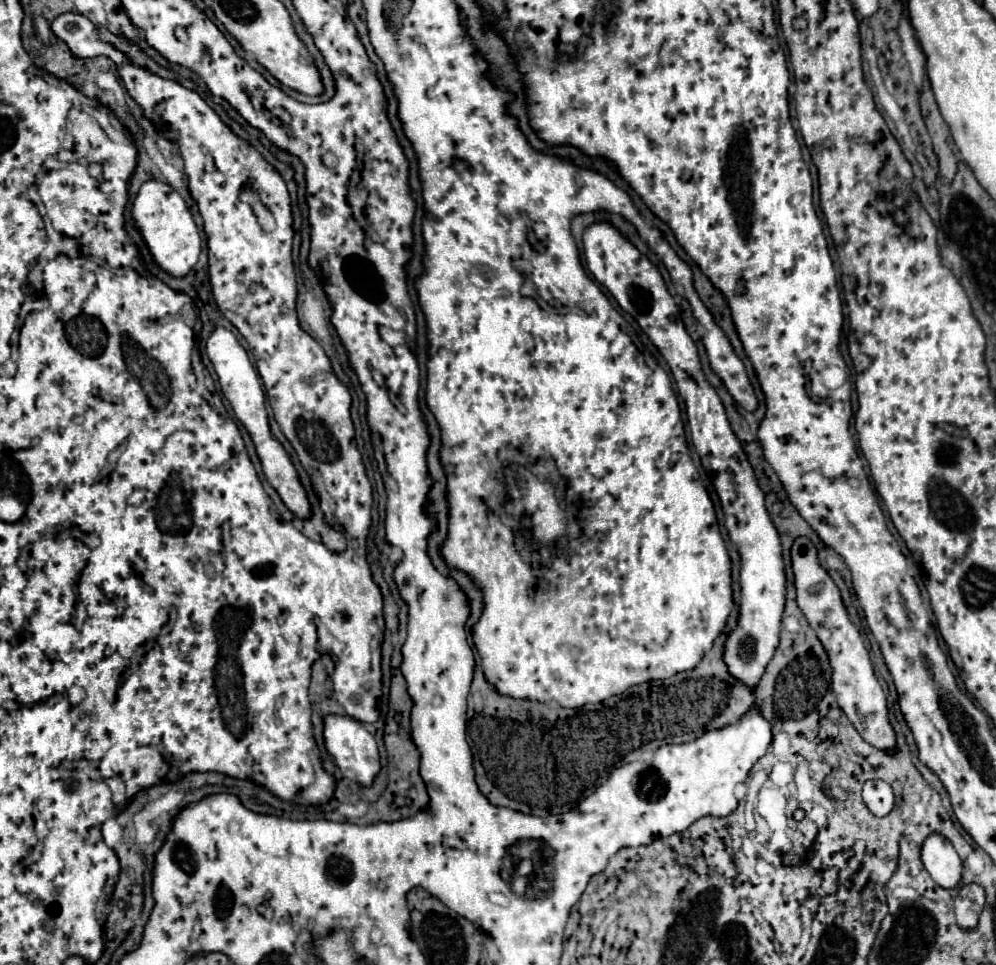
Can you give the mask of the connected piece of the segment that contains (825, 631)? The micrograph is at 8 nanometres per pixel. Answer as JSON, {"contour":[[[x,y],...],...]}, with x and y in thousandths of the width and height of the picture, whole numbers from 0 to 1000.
{"contour":[[[812,558],[798,560],[794,568],[794,580],[796,580],[798,607],[800,607],[800,626],[832,678],[832,686],[836,692],[834,711],[836,711],[836,717],[840,721],[844,736],[848,738],[848,742],[854,746],[854,750],[858,752],[858,756],[864,761],[868,769],[872,769],[874,773],[891,781],[899,781],[901,765],[899,765],[897,752],[893,750],[889,717],[885,715],[885,709],[879,703],[872,676],[868,674],[862,653],[856,649],[856,645],[850,638],[842,609],[832,599],[832,595],[822,587],[820,570]]]}

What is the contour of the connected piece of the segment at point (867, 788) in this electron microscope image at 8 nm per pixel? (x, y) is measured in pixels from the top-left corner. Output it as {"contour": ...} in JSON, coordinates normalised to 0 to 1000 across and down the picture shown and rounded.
{"contour":[[[874,808],[866,815],[866,831],[879,846],[891,846],[897,839],[897,819],[887,808]]]}

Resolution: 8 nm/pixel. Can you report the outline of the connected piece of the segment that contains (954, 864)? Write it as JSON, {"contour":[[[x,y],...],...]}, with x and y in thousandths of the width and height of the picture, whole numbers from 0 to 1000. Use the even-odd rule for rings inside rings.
{"contour":[[[935,864],[925,883],[925,891],[935,906],[935,910],[945,918],[945,920],[959,920],[965,914],[967,906],[967,893],[955,873],[943,864]]]}

